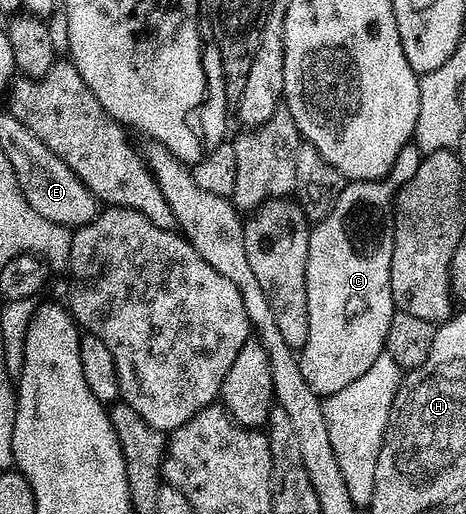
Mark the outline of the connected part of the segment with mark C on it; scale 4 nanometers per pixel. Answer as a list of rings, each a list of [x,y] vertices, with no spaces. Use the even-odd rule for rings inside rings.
[[[409,144],[404,146],[402,152],[398,152],[396,163],[392,165],[392,171],[388,173],[387,180],[379,182],[349,181],[345,185],[344,191],[338,196],[334,208],[330,208],[327,216],[321,222],[315,223],[311,227],[308,236],[308,263],[306,264],[306,308],[310,316],[310,336],[306,336],[306,344],[304,349],[299,351],[298,357],[300,367],[302,368],[302,376],[306,376],[306,384],[310,384],[310,388],[314,388],[314,392],[318,395],[327,396],[334,392],[342,392],[342,388],[346,388],[346,384],[354,384],[354,380],[358,380],[358,376],[362,376],[362,372],[366,372],[370,368],[370,364],[374,364],[374,360],[378,360],[378,356],[385,353],[384,341],[386,340],[386,332],[390,332],[390,320],[394,313],[392,293],[390,292],[394,199],[398,193],[398,188],[403,186],[405,182],[408,182],[410,176],[414,176],[414,172],[418,172],[418,164],[421,157],[420,149],[416,145]]]

